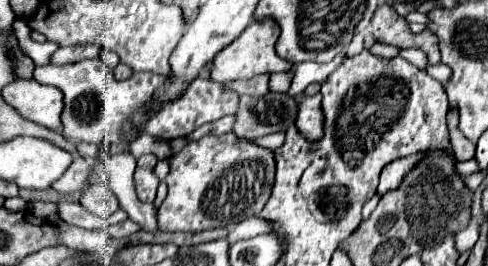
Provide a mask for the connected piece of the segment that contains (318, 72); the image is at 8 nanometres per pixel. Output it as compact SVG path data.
M341 52L328 63L303 62L295 65L295 75L287 94L295 96L304 91L310 83L326 81L328 76L341 64L345 56L346 54Z

